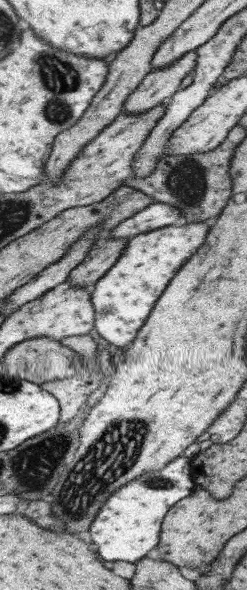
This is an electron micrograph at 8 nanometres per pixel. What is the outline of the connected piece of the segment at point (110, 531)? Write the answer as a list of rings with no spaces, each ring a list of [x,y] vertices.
[[[180,457],[173,463],[164,467],[158,473],[144,475],[138,481],[128,483],[118,493],[110,497],[104,511],[98,515],[94,527],[90,529],[92,541],[100,545],[100,555],[106,561],[130,561],[138,563],[144,559],[154,547],[160,543],[162,523],[176,503],[184,498],[190,498],[198,489],[197,481],[194,481],[192,459]]]

